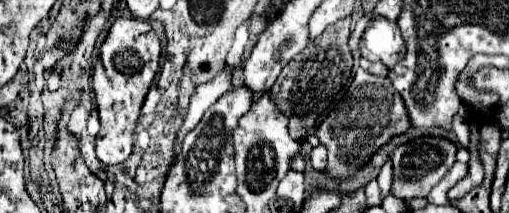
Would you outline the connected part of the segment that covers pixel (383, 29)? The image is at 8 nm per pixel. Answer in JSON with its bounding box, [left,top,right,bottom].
[362,18,404,68]

